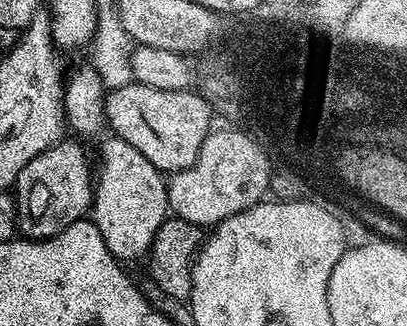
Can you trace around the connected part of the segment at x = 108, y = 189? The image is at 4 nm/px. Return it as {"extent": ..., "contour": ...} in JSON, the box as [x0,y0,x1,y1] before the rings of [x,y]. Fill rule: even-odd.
{"extent":[92,136,168,264],"contour":[[[117,136],[109,137],[99,144],[98,158],[96,154],[92,221],[96,228],[100,228],[100,236],[104,236],[108,252],[112,252],[119,263],[127,264],[149,255],[152,240],[160,224],[168,217],[168,182],[163,171],[157,170],[144,156],[140,156],[132,144]]]}

